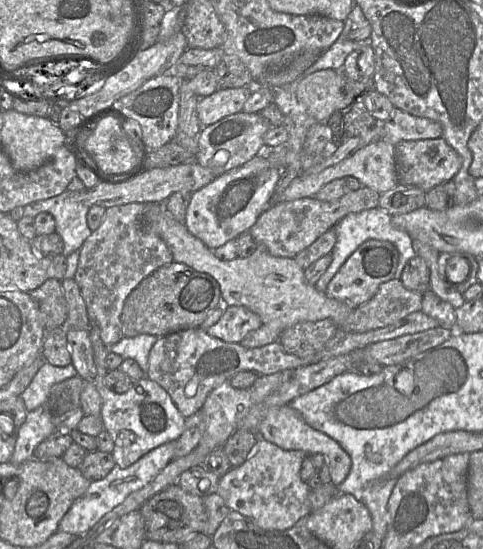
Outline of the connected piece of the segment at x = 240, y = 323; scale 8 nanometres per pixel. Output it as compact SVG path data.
M229 306L221 318L206 330L214 338L240 343L250 332L262 326L260 317L245 307Z

